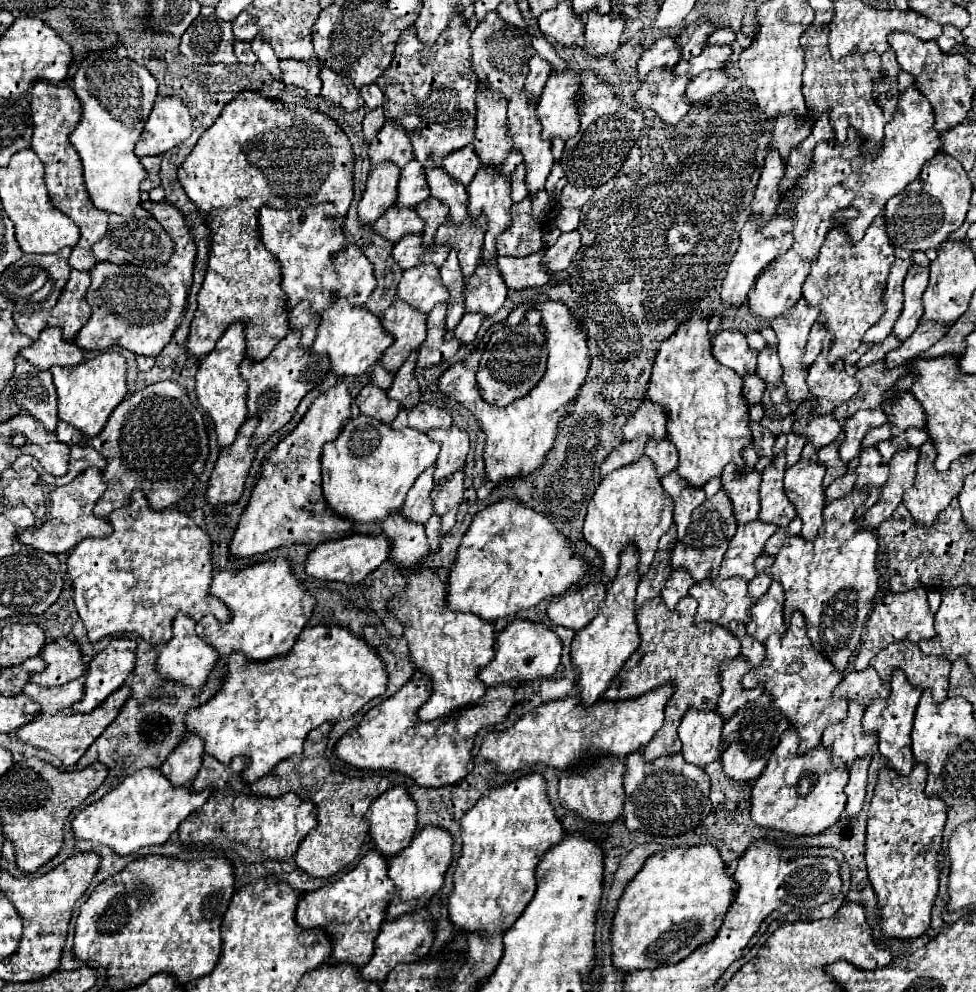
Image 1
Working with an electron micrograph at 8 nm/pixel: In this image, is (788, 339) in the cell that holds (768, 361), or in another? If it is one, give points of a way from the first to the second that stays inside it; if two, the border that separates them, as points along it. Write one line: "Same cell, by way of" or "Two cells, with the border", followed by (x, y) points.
Two cells, with the border (776, 346), (776, 352), (780, 359), (780, 366), (782, 366), (781, 381)

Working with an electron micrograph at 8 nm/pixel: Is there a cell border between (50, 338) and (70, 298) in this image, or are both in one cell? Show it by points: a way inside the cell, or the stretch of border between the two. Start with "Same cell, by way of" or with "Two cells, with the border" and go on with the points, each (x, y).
Two cells, with the border (34, 340), (37, 340), (45, 329), (60, 327), (64, 338), (69, 343), (75, 342)

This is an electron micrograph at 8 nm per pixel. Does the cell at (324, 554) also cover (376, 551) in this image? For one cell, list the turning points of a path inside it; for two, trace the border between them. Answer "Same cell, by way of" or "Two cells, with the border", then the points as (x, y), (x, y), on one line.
Same cell, by way of (349, 543), (365, 543)

